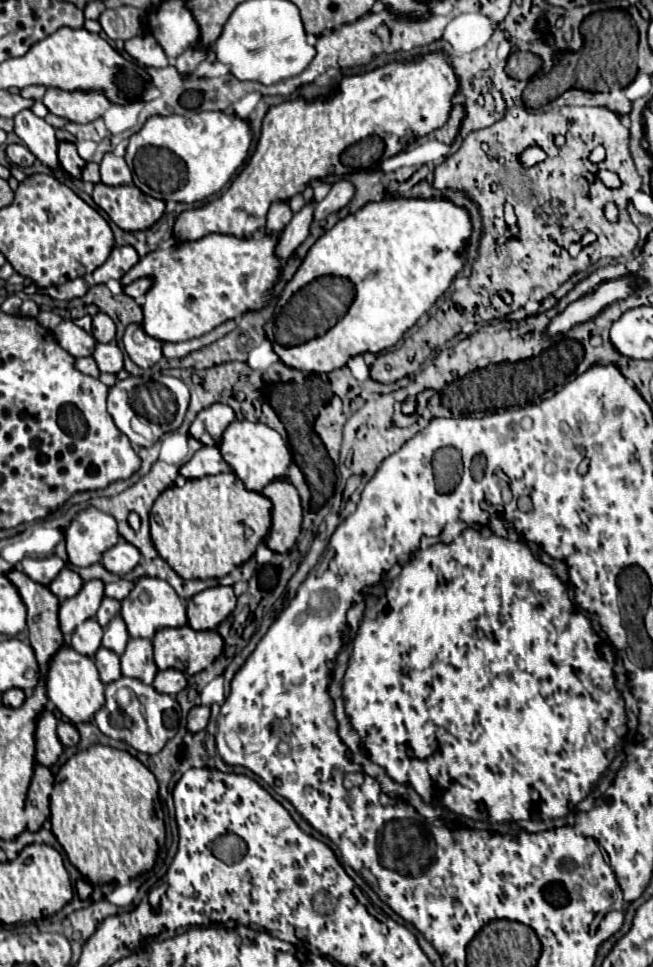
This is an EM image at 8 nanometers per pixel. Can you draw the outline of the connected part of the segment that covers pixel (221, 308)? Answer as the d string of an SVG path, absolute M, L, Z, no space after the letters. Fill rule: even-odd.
M210 233L198 241L160 247L148 253L120 283L127 286L141 277L154 277L154 285L142 305L142 329L158 341L188 341L206 335L220 323L246 311L262 309L272 299L272 289L280 277L274 245L276 239L270 235L256 241Z

